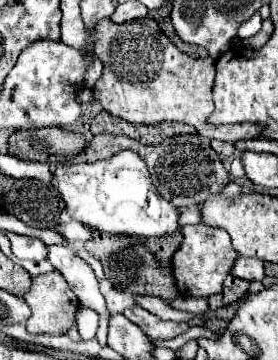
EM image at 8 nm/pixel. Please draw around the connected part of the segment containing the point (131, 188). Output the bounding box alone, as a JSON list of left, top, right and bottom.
[52,150,180,238]

